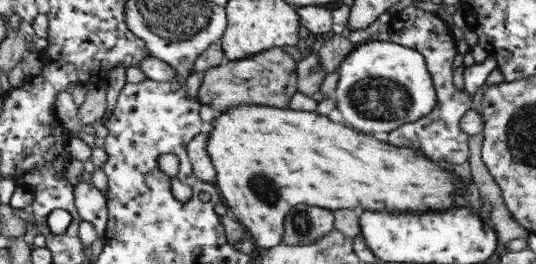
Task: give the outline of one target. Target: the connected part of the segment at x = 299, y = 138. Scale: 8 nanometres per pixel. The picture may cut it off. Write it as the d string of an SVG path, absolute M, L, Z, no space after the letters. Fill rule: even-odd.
M237 105L224 110L210 122L212 129L206 139L206 154L214 168L215 188L228 213L236 222L246 227L250 238L261 248L275 247L282 240L283 218L298 204L336 210L360 206L363 210L400 210L424 212L442 210L454 200L454 190L465 184L450 179L445 170L406 150L406 146L392 146L384 136L366 136L334 123L328 117L313 112L267 105Z

